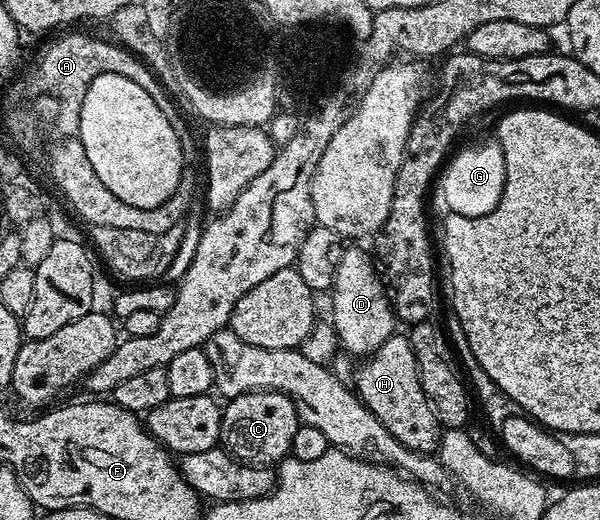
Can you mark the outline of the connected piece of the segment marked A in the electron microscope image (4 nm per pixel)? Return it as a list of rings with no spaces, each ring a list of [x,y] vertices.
[[[64,35],[56,39],[40,55],[36,68],[32,71],[32,87],[47,98],[60,102],[60,126],[57,132],[65,136],[75,136],[80,130],[80,114],[82,101],[86,97],[86,89],[102,73],[114,73],[122,77],[130,77],[134,85],[148,83],[148,87],[156,87],[160,82],[152,68],[136,58],[132,52],[115,41],[107,43],[104,39],[95,39],[92,35]]]

